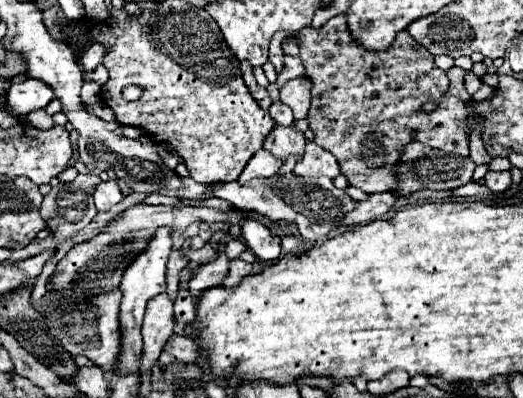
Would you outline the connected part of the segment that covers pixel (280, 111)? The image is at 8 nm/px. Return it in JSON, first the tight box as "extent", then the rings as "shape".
{"extent":[269,102,295,126],"shape":[[[275,102],[275,104],[269,108],[269,114],[271,114],[271,118],[273,118],[277,124],[281,124],[281,126],[289,126],[289,124],[295,122],[291,108],[285,106],[283,102]]]}

